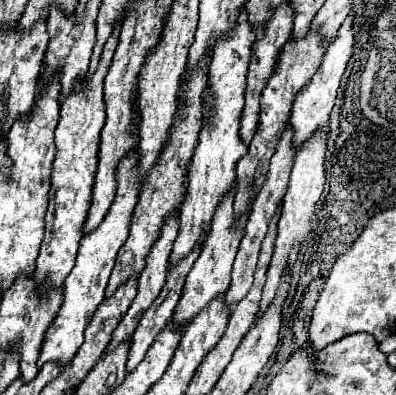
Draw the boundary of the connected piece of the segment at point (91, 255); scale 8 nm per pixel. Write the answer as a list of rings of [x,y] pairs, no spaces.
[[[139,147],[131,149],[131,153],[127,157],[123,157],[123,161],[119,161],[115,201],[111,203],[111,209],[107,211],[107,217],[101,221],[101,225],[97,229],[93,229],[91,233],[85,233],[81,239],[77,263],[75,263],[73,271],[67,275],[67,281],[63,283],[65,301],[63,301],[55,321],[51,323],[49,331],[45,333],[45,343],[43,343],[39,361],[37,361],[39,367],[43,367],[47,361],[61,361],[61,365],[65,365],[75,357],[77,349],[83,343],[83,331],[85,331],[91,315],[95,313],[97,305],[103,301],[103,293],[105,293],[111,269],[115,265],[117,251],[127,241],[131,213],[133,213],[135,203],[137,203],[137,193],[139,193],[139,187],[135,185],[137,161],[139,161]]]

